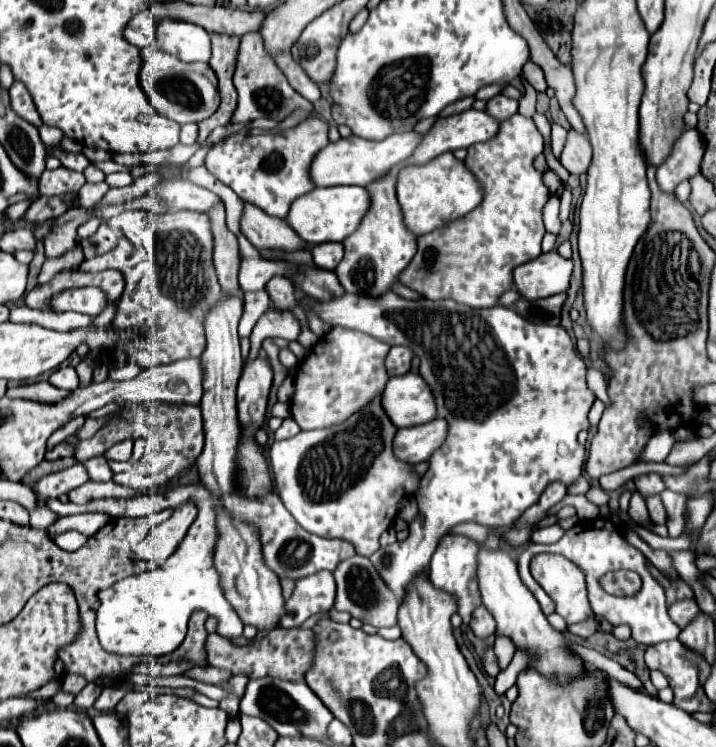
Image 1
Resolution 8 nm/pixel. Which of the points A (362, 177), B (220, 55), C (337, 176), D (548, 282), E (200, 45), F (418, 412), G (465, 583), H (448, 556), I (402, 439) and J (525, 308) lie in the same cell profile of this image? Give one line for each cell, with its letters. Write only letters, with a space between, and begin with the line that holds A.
A C
B
D
E
F
G H
I
J

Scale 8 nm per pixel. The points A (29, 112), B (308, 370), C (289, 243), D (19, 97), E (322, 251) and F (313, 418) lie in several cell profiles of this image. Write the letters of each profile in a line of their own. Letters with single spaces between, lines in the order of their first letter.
A D
B F
C
E

